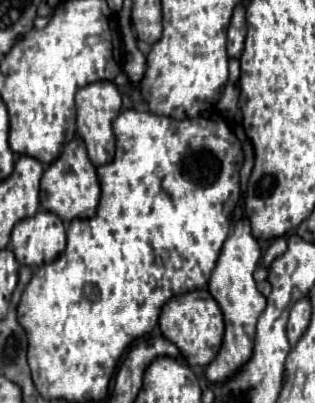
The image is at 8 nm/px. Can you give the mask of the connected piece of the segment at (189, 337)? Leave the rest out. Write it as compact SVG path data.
M197 289L197 291L183 293L183 295L169 299L163 305L159 327L161 327L161 333L173 345L177 345L177 349L181 351L181 355L187 359L191 367L209 365L215 359L221 347L221 341L223 341L223 331L225 331L221 307L217 305L217 301L211 297L207 289Z

